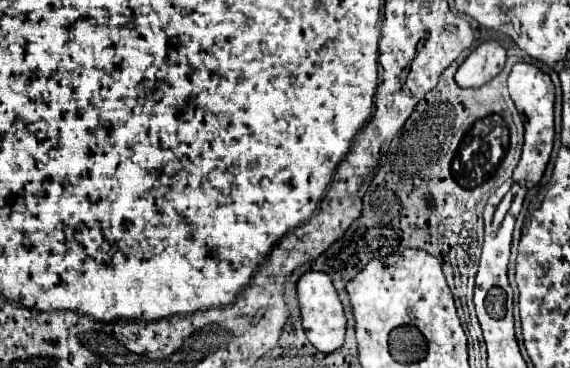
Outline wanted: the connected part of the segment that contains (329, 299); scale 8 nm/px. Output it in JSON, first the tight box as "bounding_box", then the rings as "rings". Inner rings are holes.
{"bounding_box":[298,272,346,352],"rings":[[[306,272],[298,280],[298,302],[302,312],[302,326],[306,330],[308,340],[320,350],[320,352],[334,352],[344,344],[346,334],[346,314],[344,306],[338,298],[338,292],[332,284],[332,278],[326,272]]]}

